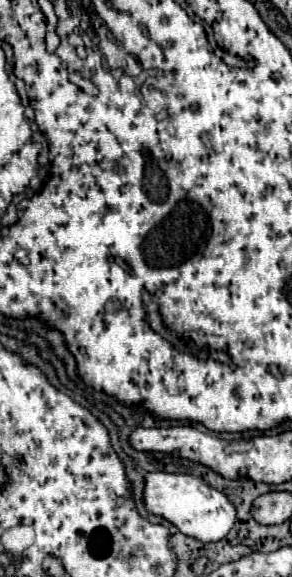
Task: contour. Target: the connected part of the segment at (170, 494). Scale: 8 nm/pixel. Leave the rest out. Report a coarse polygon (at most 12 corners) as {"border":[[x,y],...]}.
{"border":[[147,473],[145,503],[181,533],[223,539],[235,505],[203,477]]}

